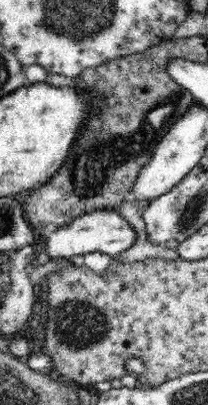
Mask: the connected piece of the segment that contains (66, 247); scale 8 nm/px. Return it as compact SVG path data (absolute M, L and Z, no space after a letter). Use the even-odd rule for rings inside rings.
M102 209L78 216L70 224L45 236L41 250L44 250L49 260L80 261L85 254L96 251L114 258L118 257L120 252L128 250L134 238L136 238L134 230L117 210Z

